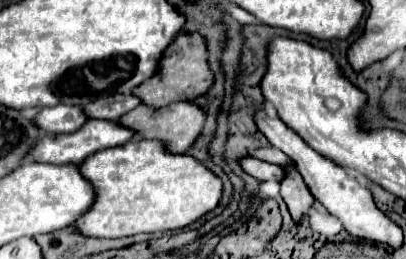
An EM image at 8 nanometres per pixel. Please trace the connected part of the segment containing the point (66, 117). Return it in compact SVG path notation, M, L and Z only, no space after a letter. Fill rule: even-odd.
M55 105L55 107L45 107L41 109L35 117L33 123L45 131L45 133L73 133L77 131L87 117L81 113L81 107L69 107L69 105Z

